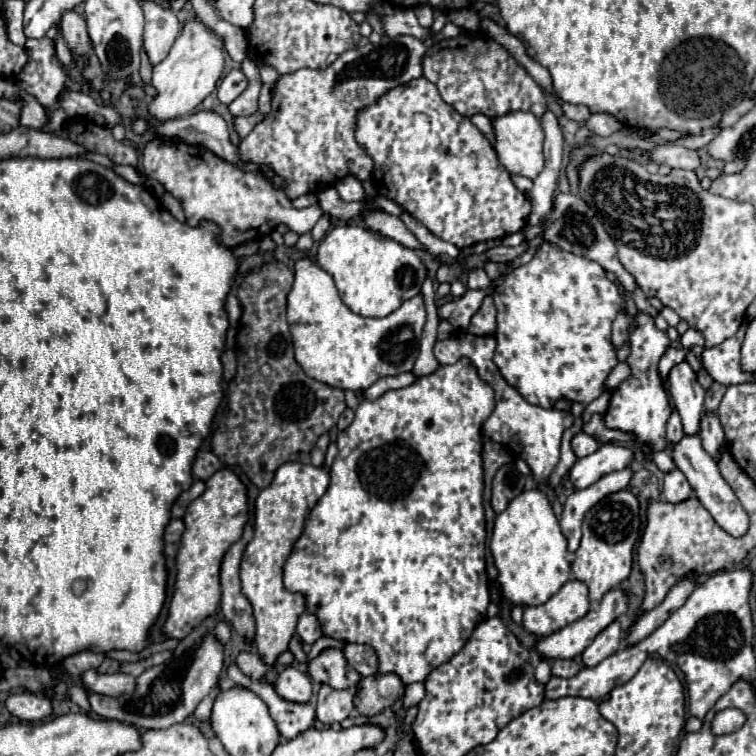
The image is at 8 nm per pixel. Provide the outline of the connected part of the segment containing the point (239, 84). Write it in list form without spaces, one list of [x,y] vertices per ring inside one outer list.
[[[231,69],[231,71],[225,75],[225,79],[221,81],[221,85],[219,85],[219,89],[217,89],[217,97],[219,97],[221,103],[229,105],[229,103],[233,103],[247,87],[249,87],[249,81],[247,81],[245,73],[243,73],[241,69]]]

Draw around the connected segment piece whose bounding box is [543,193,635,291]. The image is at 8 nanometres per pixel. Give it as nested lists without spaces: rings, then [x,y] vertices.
[[[559,193],[555,197],[553,209],[547,215],[547,223],[543,227],[543,239],[549,241],[549,243],[557,243],[557,247],[561,247],[563,251],[583,255],[583,257],[599,263],[605,271],[615,273],[619,283],[625,287],[625,291],[635,289],[635,277],[629,271],[625,271],[625,267],[619,263],[617,247],[615,247],[613,239],[609,237],[605,227],[599,223],[595,213],[589,209],[589,205],[577,193]]]

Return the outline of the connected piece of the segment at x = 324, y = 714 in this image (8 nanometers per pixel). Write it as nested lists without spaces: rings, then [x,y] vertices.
[[[321,685],[317,693],[317,719],[325,725],[341,723],[353,709],[353,693]]]

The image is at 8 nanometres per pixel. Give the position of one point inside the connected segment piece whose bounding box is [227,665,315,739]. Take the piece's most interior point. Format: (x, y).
(291, 718)

